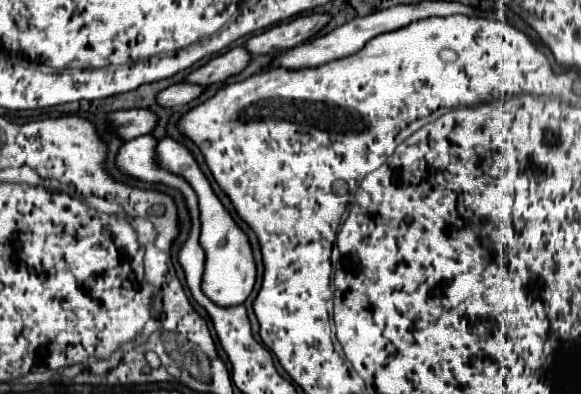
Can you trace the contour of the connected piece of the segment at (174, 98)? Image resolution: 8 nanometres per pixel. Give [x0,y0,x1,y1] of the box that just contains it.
[156,84,202,108]

